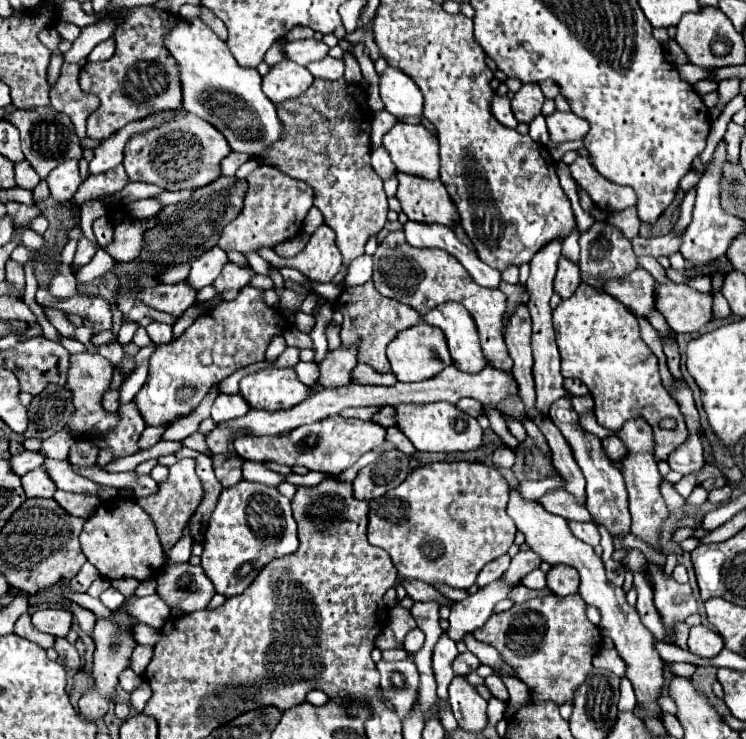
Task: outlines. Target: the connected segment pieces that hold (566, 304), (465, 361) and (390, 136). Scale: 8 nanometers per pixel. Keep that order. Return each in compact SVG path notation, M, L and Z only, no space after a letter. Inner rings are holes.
M581 283L569 299L563 299L553 309L553 327L561 355L561 375L577 377L587 385L595 399L597 423L609 431L617 431L627 419L647 419L655 433L657 461L667 459L667 455L685 441L685 421L677 403L661 385L657 357L643 343L637 317L615 297L597 293ZM663 419L675 419L677 427L661 429L659 423Z
M455 301L441 303L425 313L423 321L427 325L439 327L445 333L453 363L457 363L459 369L477 373L477 369L483 369L487 365L481 353L475 321L463 305Z
M397 121L383 135L383 147L391 155L397 171L425 179L439 177L439 143L423 125Z

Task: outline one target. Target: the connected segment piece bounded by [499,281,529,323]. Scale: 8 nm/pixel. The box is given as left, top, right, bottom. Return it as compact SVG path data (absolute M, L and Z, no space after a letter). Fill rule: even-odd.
M501 281L501 283L499 283L499 289L507 295L507 313L505 313L505 317L503 317L503 323L505 323L505 321L507 321L507 317L509 317L509 313L513 311L513 307L515 307L517 303L527 303L529 293L527 293L527 289L525 289L525 287L509 285L507 281Z

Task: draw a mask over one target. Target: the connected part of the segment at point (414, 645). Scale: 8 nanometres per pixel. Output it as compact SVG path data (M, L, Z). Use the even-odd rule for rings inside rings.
M411 629L411 631L407 633L405 641L403 641L405 651L411 653L411 655L413 655L417 649L421 649L423 643L425 643L425 633L421 633L421 629Z

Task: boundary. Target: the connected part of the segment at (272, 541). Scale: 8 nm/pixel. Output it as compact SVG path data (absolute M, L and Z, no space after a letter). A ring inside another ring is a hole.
M239 481L233 487L225 487L219 495L205 529L201 567L213 581L217 593L233 597L243 593L269 561L295 553L297 545L297 525L289 499L273 487Z

